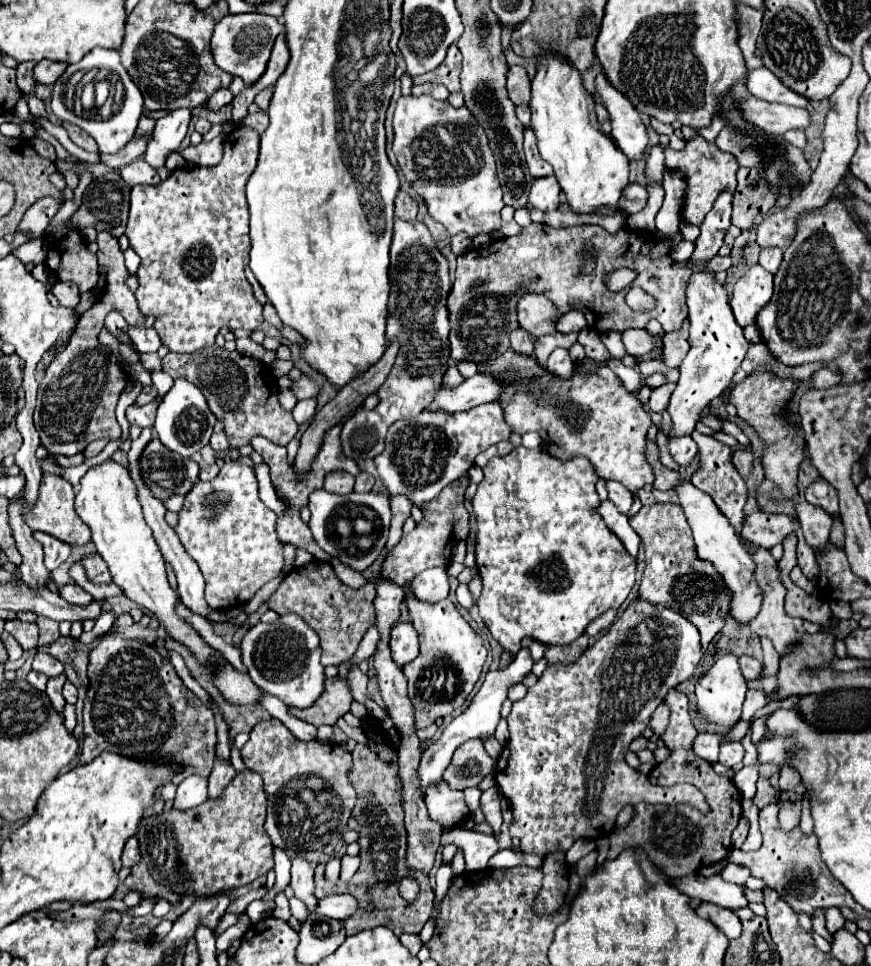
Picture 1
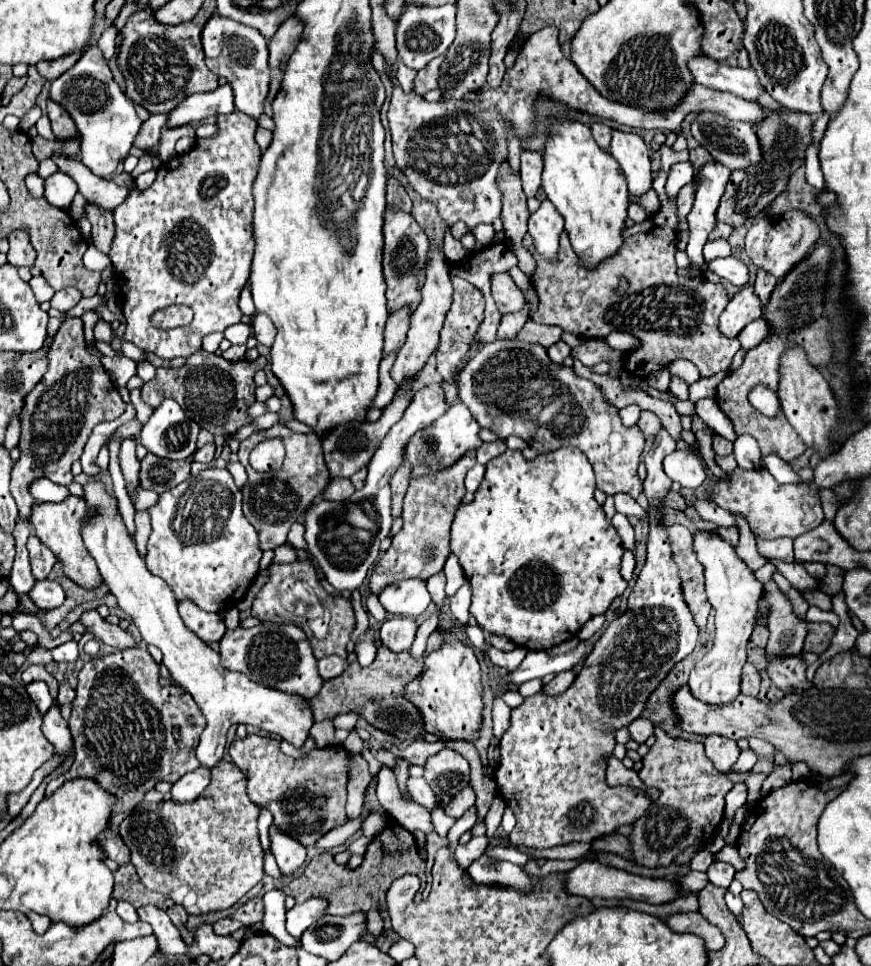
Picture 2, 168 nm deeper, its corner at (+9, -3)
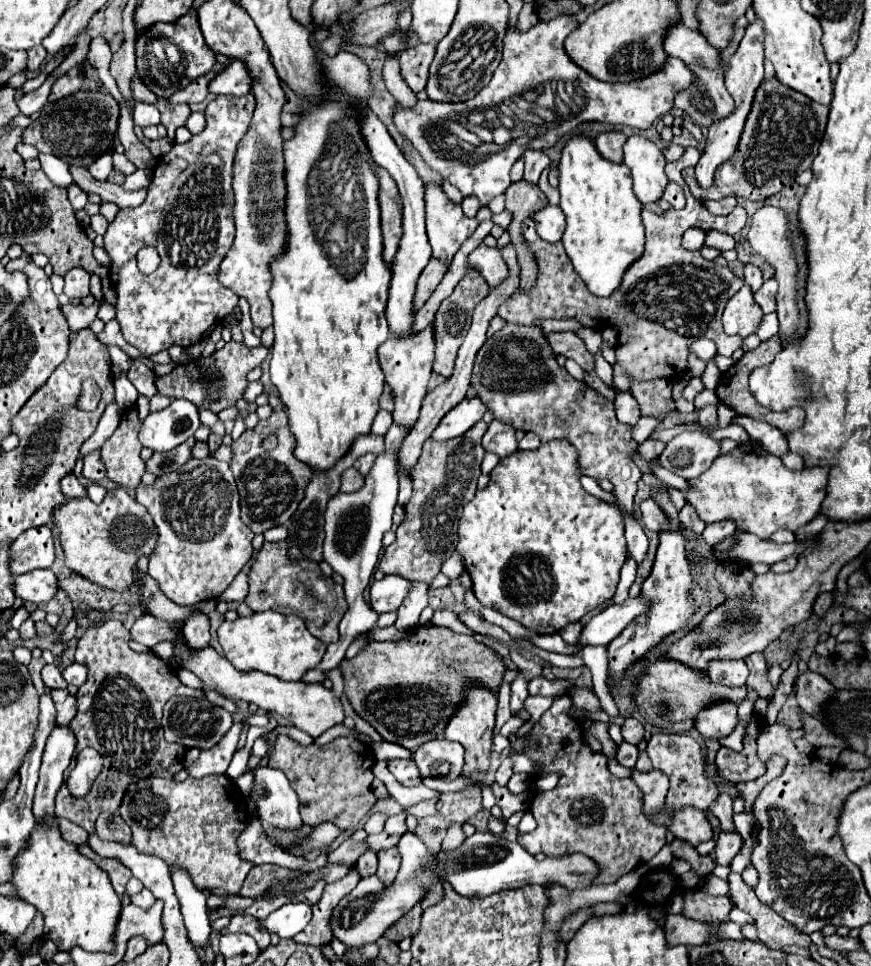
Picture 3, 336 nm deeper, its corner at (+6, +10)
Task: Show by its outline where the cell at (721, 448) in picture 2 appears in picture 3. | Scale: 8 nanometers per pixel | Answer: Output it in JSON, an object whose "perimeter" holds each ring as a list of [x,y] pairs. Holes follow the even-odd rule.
{"perimeter":[[[713,404],[703,406],[703,408],[699,410],[699,420],[701,420],[703,426],[715,424],[715,420],[717,420],[717,406],[713,406]]]}

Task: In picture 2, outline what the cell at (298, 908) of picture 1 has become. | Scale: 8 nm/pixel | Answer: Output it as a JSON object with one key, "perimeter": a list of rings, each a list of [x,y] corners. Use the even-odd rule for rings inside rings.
{"perimeter":[[[312,897],[304,903],[298,903],[286,911],[286,931],[292,937],[300,937],[304,929],[308,929],[320,917],[324,917],[326,911],[328,911],[328,901],[324,897]]]}

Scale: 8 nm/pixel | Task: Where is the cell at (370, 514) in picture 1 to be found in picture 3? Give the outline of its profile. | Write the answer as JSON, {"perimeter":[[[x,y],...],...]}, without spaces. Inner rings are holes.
{"perimeter":[[[391,424],[387,436],[385,436],[385,454],[377,456],[375,466],[371,468],[369,476],[365,478],[365,486],[355,492],[355,494],[339,494],[335,498],[331,498],[327,512],[325,512],[325,544],[323,544],[323,552],[325,552],[325,560],[331,564],[331,568],[335,572],[339,572],[345,578],[345,598],[349,604],[347,614],[343,616],[341,624],[339,624],[339,632],[341,638],[339,642],[327,646],[327,652],[321,660],[321,664],[313,670],[309,670],[301,682],[323,682],[325,680],[325,672],[331,668],[337,668],[339,662],[345,656],[345,650],[349,648],[349,644],[361,634],[372,630],[379,620],[377,612],[371,612],[368,603],[363,600],[363,590],[369,584],[371,574],[375,572],[377,566],[377,558],[381,552],[381,538],[383,534],[391,528],[391,514],[393,508],[397,504],[397,462],[395,462],[395,454],[401,448],[401,442],[405,440],[405,434],[409,430],[407,428],[399,428],[397,424]]]}

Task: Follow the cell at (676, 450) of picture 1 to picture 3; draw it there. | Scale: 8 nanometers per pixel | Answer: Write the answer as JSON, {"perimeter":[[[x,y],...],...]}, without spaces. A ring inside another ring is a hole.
{"perimeter":[[[683,432],[683,434],[675,436],[671,442],[667,442],[659,460],[661,460],[661,466],[671,470],[673,474],[677,474],[681,478],[695,478],[703,470],[707,470],[719,454],[721,454],[719,440],[713,440],[707,432]]]}

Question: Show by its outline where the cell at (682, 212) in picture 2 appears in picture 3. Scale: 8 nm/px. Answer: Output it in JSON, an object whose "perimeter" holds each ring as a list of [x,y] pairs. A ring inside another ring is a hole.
{"perimeter":[[[775,76],[763,80],[755,92],[737,152],[717,168],[713,186],[701,188],[693,168],[685,168],[683,178],[697,200],[721,200],[723,196],[733,194],[737,198],[763,202],[811,166],[827,126],[827,116],[829,106],[817,104],[811,98],[787,88],[785,84],[779,84]]]}

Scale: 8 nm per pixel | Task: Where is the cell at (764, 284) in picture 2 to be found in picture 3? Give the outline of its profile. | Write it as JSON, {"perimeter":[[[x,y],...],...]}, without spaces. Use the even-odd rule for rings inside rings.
{"perimeter":[[[771,278],[771,280],[765,280],[763,288],[759,292],[755,292],[755,302],[761,306],[763,314],[769,314],[769,312],[775,312],[777,304],[775,304],[775,296],[777,296],[777,280]]]}

